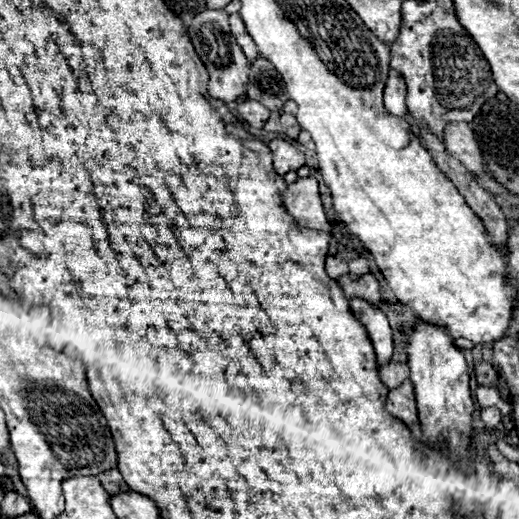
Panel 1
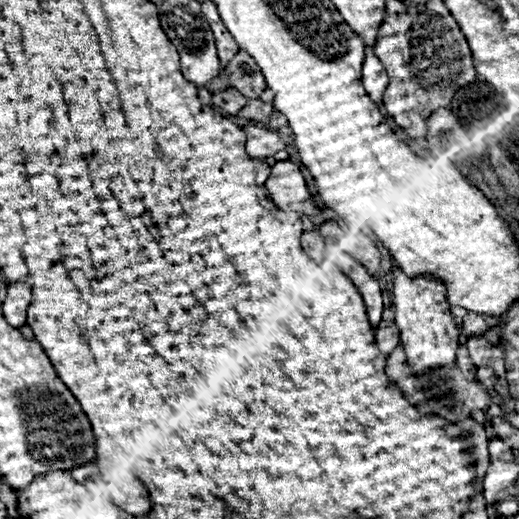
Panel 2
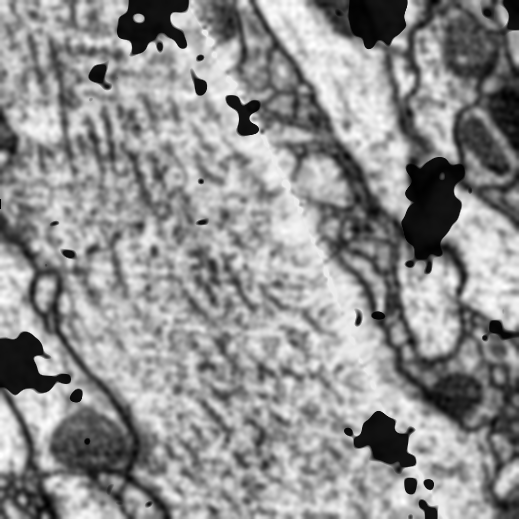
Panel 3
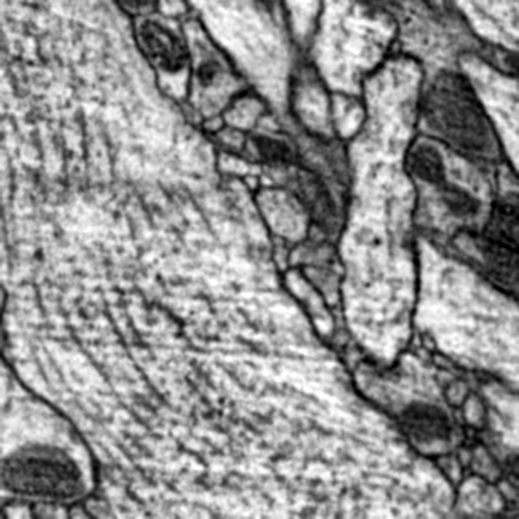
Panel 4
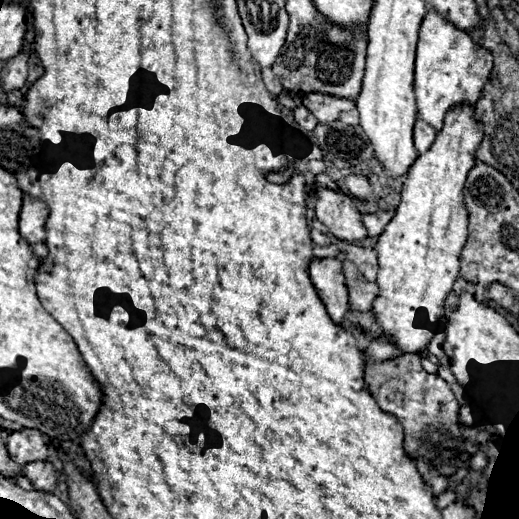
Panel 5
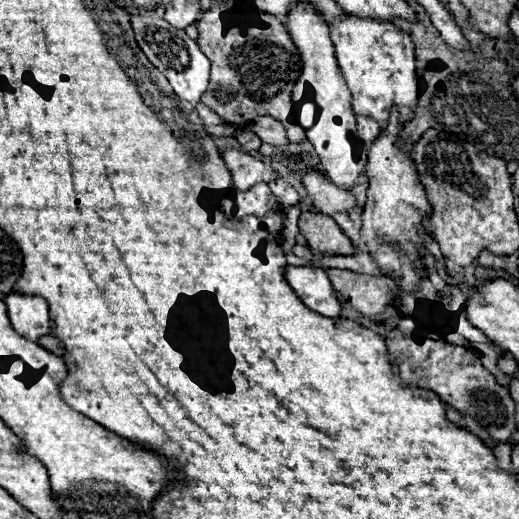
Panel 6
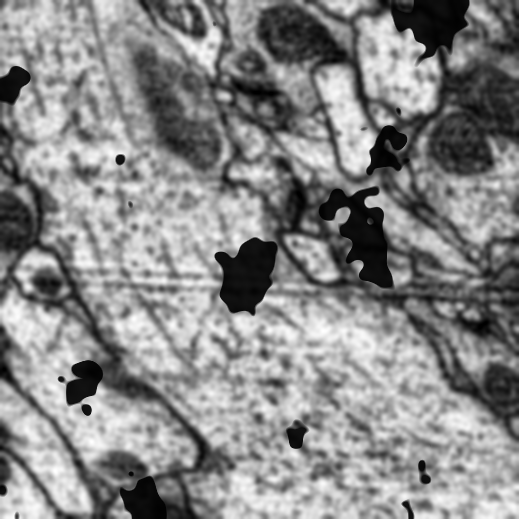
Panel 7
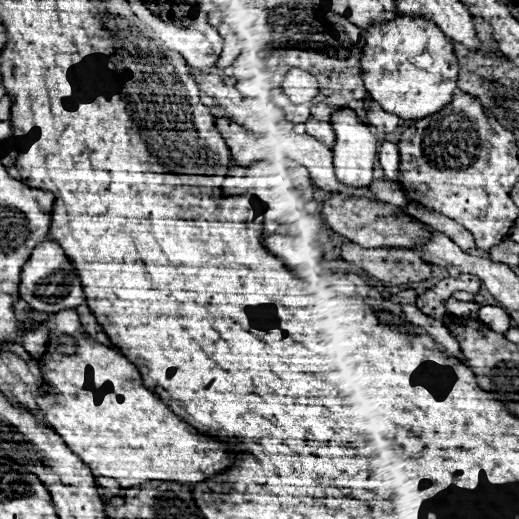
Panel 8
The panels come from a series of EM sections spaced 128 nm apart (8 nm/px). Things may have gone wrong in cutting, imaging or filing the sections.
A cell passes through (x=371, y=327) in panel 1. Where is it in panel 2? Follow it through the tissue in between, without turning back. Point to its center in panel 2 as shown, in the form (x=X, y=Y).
(x=367, y=284)

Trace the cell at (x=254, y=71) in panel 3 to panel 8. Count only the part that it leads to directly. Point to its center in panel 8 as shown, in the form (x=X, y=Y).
(x=328, y=45)

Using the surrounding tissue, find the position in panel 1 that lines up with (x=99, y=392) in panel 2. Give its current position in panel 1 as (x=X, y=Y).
(x=131, y=409)

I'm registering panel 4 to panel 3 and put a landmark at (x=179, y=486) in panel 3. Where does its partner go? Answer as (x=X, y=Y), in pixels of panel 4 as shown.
(x=122, y=507)

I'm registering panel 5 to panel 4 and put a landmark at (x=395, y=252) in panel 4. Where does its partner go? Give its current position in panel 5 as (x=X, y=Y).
(x=433, y=270)

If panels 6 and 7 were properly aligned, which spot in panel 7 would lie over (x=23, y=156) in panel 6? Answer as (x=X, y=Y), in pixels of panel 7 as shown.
(x=37, y=118)

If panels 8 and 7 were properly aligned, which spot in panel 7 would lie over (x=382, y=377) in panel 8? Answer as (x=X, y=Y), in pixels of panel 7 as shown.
(x=386, y=384)

